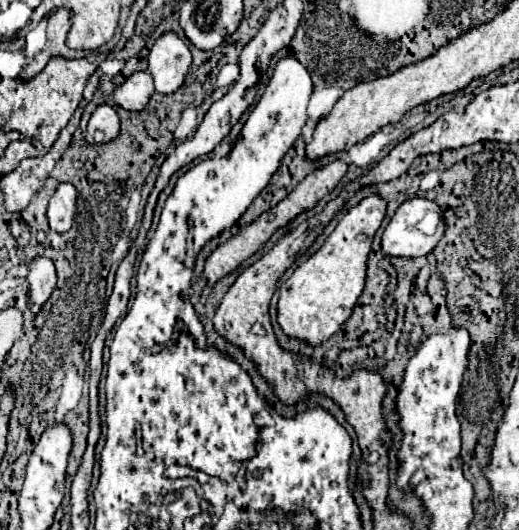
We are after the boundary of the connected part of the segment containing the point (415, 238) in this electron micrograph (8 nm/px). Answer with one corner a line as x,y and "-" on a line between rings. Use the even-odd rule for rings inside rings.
422,197
406,199
398,207
398,211
390,219
382,235
382,251
388,255
396,255
396,257
422,257
422,255
432,253
446,231
446,221
442,213
444,213
442,207
430,199
422,199

